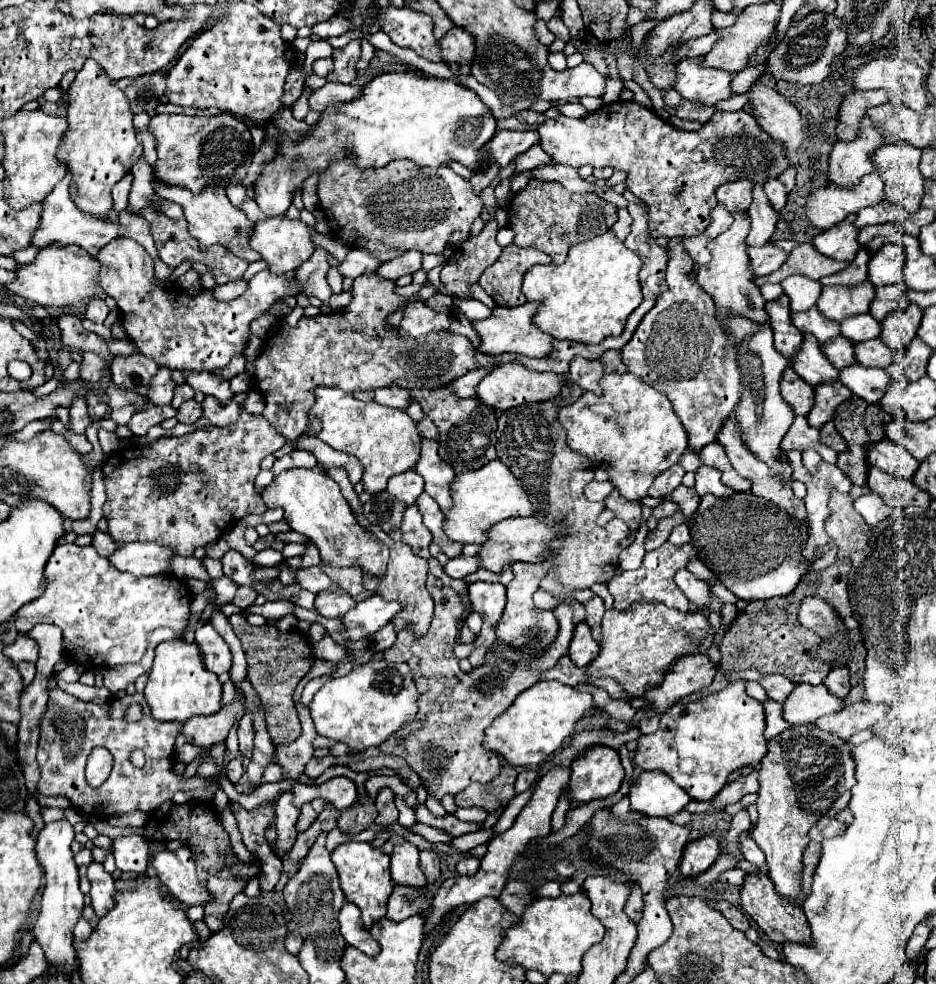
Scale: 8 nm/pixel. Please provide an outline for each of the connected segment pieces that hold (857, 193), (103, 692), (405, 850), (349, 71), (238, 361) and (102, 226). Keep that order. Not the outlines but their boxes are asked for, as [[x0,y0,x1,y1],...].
[[807,173,887,231],[57,679,112,704],[391,841,427,887],[327,41,361,83],[215,355,245,379],[33,177,121,255]]

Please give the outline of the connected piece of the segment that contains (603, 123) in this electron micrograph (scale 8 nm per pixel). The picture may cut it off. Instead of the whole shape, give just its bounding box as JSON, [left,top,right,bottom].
[539,101,789,237]

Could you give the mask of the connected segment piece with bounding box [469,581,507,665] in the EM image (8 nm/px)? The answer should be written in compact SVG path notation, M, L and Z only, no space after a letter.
M471 583L469 585L469 599L473 605L473 611L481 615L483 627L481 633L475 639L475 651L469 655L471 665L481 665L485 651L489 645L497 639L495 637L495 627L503 615L507 597L505 597L505 587L499 583Z

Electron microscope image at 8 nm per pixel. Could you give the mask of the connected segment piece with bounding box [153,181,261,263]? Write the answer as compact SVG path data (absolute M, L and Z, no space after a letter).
M153 181L153 189L159 197L175 201L183 207L185 219L189 223L189 233L199 239L199 249L205 251L207 247L217 243L217 245L223 245L225 249L229 249L231 253L235 253L237 257L241 257L249 263L251 261L261 261L261 255L249 247L251 235L253 235L253 223L247 219L247 215L243 211L239 211L231 205L231 201L227 199L223 187L211 187L211 189L205 189L205 193L193 195L187 189L157 185L157 181Z

